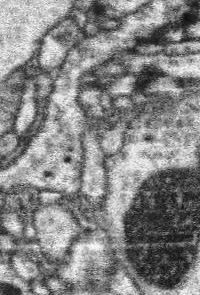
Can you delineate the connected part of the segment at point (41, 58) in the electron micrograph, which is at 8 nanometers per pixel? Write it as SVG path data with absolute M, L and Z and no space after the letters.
M72 18L62 19L42 39L35 59L36 72L55 75L68 51L84 38L83 29Z

